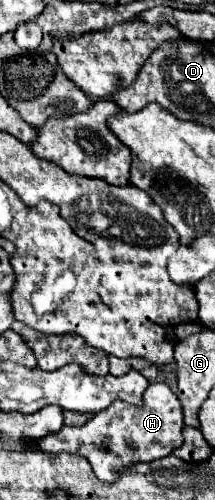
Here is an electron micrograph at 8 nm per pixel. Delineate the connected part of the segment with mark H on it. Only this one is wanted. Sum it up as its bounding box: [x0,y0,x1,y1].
[40,384,182,482]

